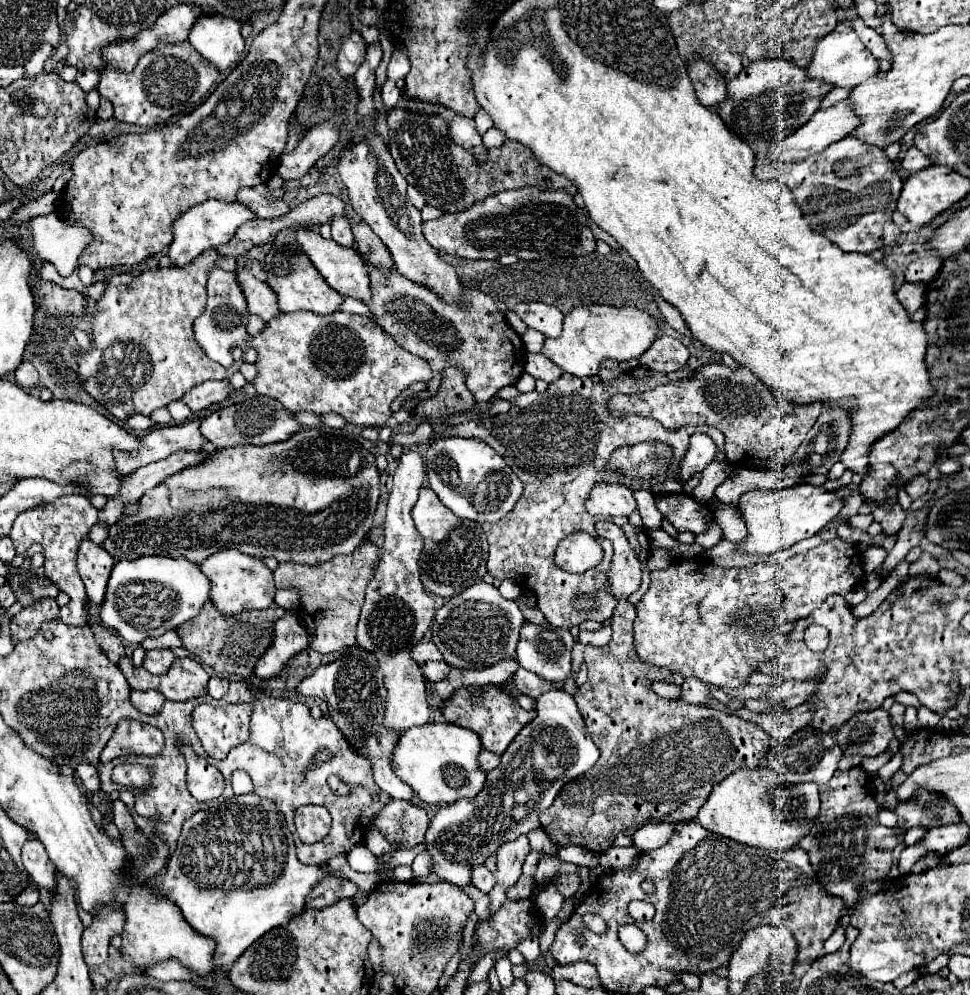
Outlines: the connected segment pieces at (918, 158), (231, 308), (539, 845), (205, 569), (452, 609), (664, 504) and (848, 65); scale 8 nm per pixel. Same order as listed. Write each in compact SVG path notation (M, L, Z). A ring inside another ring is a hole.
M915 146L907 148L905 156L901 158L901 170L903 170L903 172L917 172L917 170L923 170L923 168L927 168L927 166L931 166L929 158L925 158Z
M213 270L209 274L209 282L207 282L207 308L205 312L195 320L193 324L193 332L195 332L195 340L197 344L203 348L203 352L207 352L207 356L219 364L223 364L225 368L229 368L233 364L231 358L231 348L241 346L247 338L247 330L245 330L245 322L249 316L243 292L235 280L235 274L223 272L223 270Z
M542 828L530 831L527 834L529 839L531 851L542 850L544 845L548 842L549 836Z
M223 550L215 556L209 556L203 564L199 564L201 572L211 580L211 600L215 608L223 614L237 614L241 610L251 608L269 608L275 596L273 572L265 566L261 558L241 554L237 550Z
M477 582L459 596L447 600L435 614L431 634L443 660L453 668L485 668L515 654L523 614L517 602L507 600L489 582Z
M683 492L657 496L657 508L663 514L663 518L669 520L679 532L705 532L707 518L713 518L709 504L703 508Z
M839 22L831 34L827 34L815 42L811 60L805 66L805 70L807 70L807 78L811 78L811 80L823 80L831 86L853 88L865 80L869 80L871 76L875 76L879 72L879 64L873 58L873 54L869 52L869 48L865 48L865 44L859 40L855 30L847 22Z

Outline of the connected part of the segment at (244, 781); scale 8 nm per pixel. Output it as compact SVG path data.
M235 770L235 772L233 772L233 776L231 776L231 786L233 786L233 792L235 792L237 796L253 792L251 778L249 778L243 770Z

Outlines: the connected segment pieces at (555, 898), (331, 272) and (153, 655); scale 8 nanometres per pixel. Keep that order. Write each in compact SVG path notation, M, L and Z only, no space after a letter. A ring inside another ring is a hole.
M547 884L545 888L541 888L541 890L537 890L533 896L531 896L531 900L535 902L535 906L539 908L539 914L543 916L543 920L553 920L555 916L557 916L557 912L559 912L559 908L561 908L561 904L563 904L563 896L561 896L561 892L555 888L555 884Z
M299 228L295 232L295 240L299 244L299 248L309 256L309 260L313 262L313 266L321 272L321 276L327 280L327 284L337 290L341 296L353 296L357 300L367 302L371 298L371 290L369 290L369 276L367 276L367 266L363 264L361 256L357 254L357 250L353 248L343 248L333 240L325 240L321 238L317 232L313 232L311 228Z
M147 650L145 660L143 660L143 668L151 674L163 674L169 670L173 660L175 660L175 656L171 650Z

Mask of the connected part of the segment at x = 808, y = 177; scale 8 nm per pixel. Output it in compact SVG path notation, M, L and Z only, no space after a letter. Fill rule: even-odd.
M847 136L803 162L773 162L765 158L765 152L767 144L759 148L757 164L771 165L758 167L755 164L754 175L760 180L777 178L785 182L795 194L797 206L811 218L815 232L827 236L847 252L871 252L895 244L901 230L893 224L891 214L901 192L901 176L881 148ZM785 174L789 178L783 178Z

